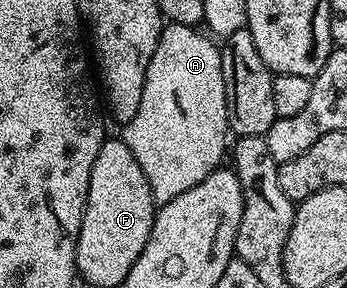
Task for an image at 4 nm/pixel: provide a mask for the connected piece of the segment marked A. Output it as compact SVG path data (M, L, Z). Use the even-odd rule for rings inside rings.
M171 21L165 22L158 37L158 46L150 65L146 65L146 85L142 85L142 105L129 123L123 124L122 138L134 153L134 161L142 165L146 181L150 181L150 193L157 204L174 201L178 193L194 189L198 181L206 181L210 172L217 170L225 162L226 148L230 143L228 125L228 98L226 81L222 73L222 51L215 47L213 36L200 32L199 26L191 27Z

